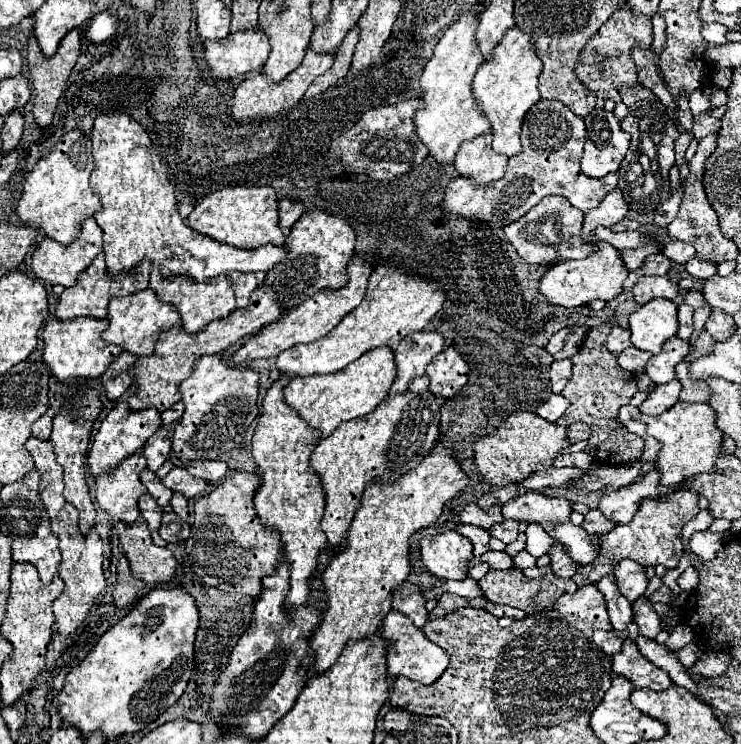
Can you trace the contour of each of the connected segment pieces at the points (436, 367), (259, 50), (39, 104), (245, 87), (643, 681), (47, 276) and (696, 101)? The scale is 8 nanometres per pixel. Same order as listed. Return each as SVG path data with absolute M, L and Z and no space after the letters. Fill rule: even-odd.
M446 348L442 354L434 358L434 362L426 368L430 378L430 390L442 398L452 398L466 382L468 382L468 364L456 348Z
M262 30L232 32L224 40L206 42L206 64L218 78L246 76L268 60L270 42Z
M72 30L66 34L66 38L62 38L62 44L58 46L58 52L50 58L42 56L42 50L38 48L38 42L34 40L34 34L28 36L28 66L30 66L30 80L32 80L32 88L34 88L34 118L38 122L38 126L48 126L52 122L58 98L62 96L64 88L66 88L66 80L80 56L80 46L82 46L82 36L80 30Z
M306 48L306 56L302 60L302 64L290 72L282 82L272 82L266 74L252 74L248 76L244 82L238 84L236 94L234 94L234 120L242 122L242 120L250 120L254 116L274 116L276 110L288 110L294 104L300 102L300 98L304 96L306 88L312 84L312 80L320 74L324 74L330 66L332 66L334 54L322 54L322 52L314 52L314 48Z
M626 638L622 650L612 656L612 670L614 674L626 676L636 688L666 690L672 686L668 672L646 660L630 638Z
M86 218L82 222L80 236L68 246L56 244L56 240L52 240L52 238L44 238L32 254L32 272L44 282L62 284L64 288L68 288L70 284L76 284L76 276L82 270L86 270L100 252L102 252L102 230L94 218Z
M706 84L706 88L700 88L698 92L692 92L692 94L690 94L689 103L693 115L700 114L710 108L712 86L714 86L714 84Z

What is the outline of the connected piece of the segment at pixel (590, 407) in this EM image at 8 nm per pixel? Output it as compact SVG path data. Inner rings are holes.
M604 322L600 326L594 326L588 330L588 334L582 340L580 350L576 356L572 356L572 378L568 380L562 396L570 402L568 410L562 418L558 418L556 424L570 426L572 422L584 422L588 424L594 434L588 440L586 452L594 458L596 464L606 466L618 466L636 462L642 456L644 440L632 432L628 432L622 422L618 420L618 408L628 404L630 398L636 394L636 378L618 366L616 354L612 354L606 348L606 336L610 334L610 322ZM606 448L606 450L600 450Z

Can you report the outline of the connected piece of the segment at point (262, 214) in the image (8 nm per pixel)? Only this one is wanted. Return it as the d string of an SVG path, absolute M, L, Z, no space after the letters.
M228 186L222 188L210 196L206 196L188 216L188 226L204 236L210 236L222 244L228 246L236 246L236 248L260 248L268 242L276 242L276 244L284 244L286 236L282 234L280 226L278 226L278 198L274 188L270 186Z

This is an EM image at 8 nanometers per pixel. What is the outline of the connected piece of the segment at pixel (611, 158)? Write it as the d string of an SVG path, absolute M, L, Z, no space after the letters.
M594 108L586 118L586 146L584 146L584 158L582 158L582 172L590 178L604 178L606 174L614 174L628 148L630 148L630 136L620 130L620 124L612 112L604 112L602 108Z

